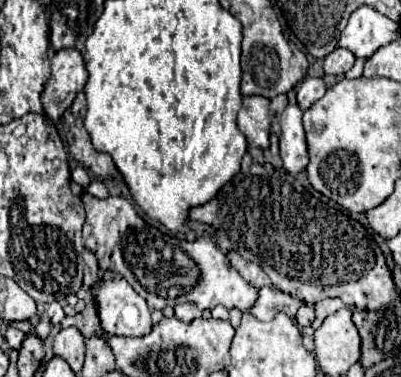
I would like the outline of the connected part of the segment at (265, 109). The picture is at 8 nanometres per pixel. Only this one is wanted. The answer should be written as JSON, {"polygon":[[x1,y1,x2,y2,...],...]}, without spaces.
{"polygon":[[243,97,243,105,237,115,237,127,245,135,251,147,269,147,269,99,267,97]]}

